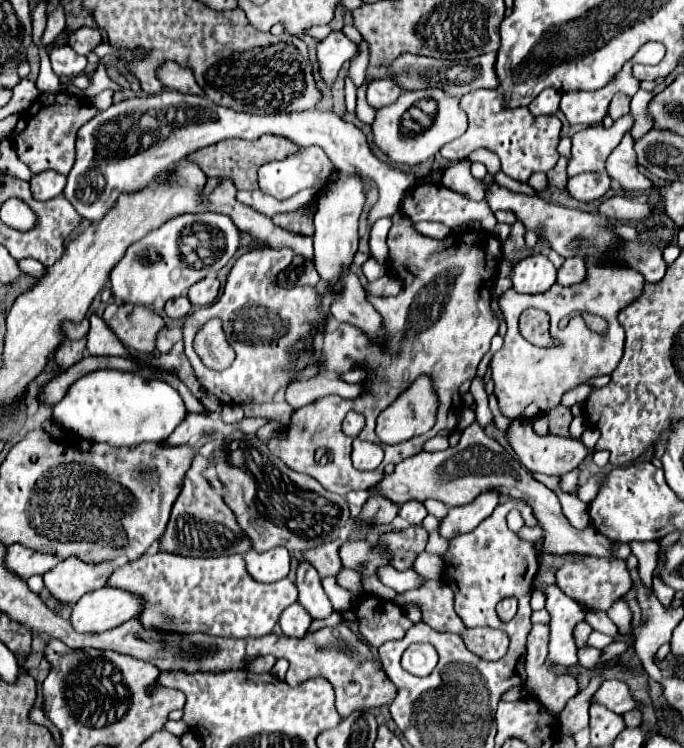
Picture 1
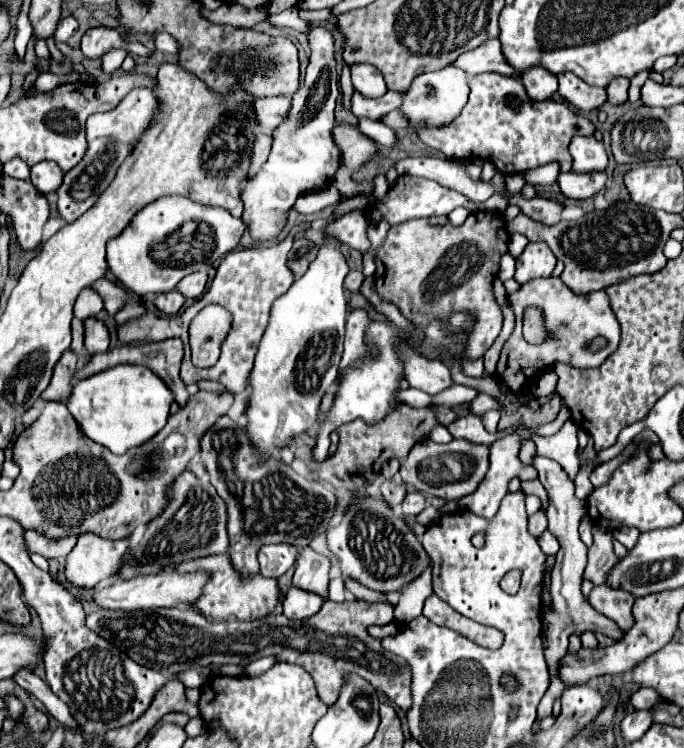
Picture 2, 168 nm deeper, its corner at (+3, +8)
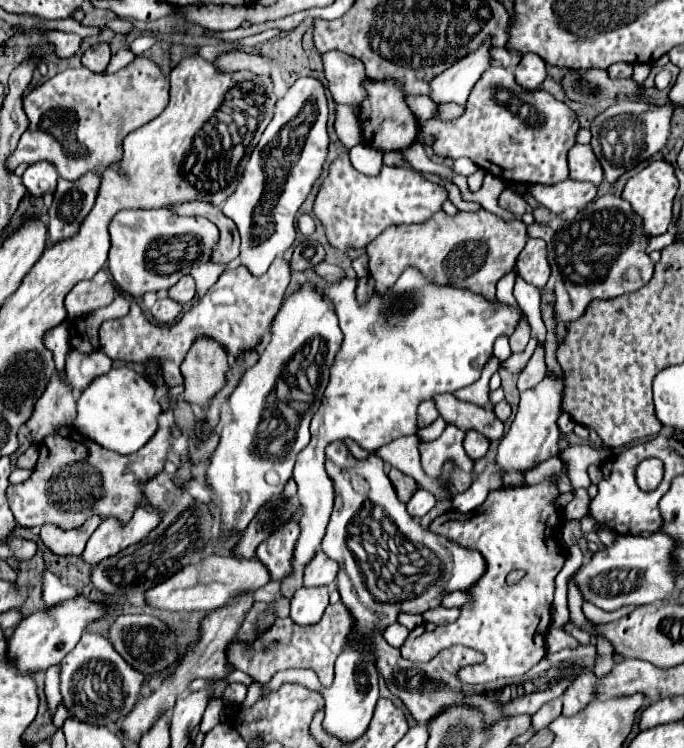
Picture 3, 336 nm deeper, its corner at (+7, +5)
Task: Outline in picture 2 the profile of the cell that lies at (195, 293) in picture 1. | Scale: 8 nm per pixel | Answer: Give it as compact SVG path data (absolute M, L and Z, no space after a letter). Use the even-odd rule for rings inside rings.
M196 271L196 273L188 275L188 277L184 277L184 281L180 281L180 285L176 289L186 299L198 299L206 291L206 283L208 283L208 273L206 271Z

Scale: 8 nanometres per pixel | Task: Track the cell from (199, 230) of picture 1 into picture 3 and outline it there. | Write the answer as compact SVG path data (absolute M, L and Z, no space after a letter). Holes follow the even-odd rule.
M172 208L122 210L110 222L110 238L108 270L122 292L140 298L146 292L168 290L182 276L190 274L200 258L202 264L210 262L220 230L202 216L180 216Z

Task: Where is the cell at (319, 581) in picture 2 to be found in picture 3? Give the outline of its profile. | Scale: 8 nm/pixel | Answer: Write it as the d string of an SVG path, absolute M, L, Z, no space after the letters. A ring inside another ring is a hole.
M322 550L304 566L304 586L330 586L336 580L338 564L330 560Z

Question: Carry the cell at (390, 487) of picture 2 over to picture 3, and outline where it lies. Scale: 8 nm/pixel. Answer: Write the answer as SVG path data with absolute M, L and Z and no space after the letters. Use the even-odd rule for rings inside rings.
M388 468L388 478L390 478L400 502L406 504L412 498L412 494L416 492L416 482L410 476L406 476L400 470L396 470L396 468Z

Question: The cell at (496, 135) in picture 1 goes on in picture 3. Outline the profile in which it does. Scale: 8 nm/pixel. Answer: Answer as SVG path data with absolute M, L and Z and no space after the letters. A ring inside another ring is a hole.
M492 64L478 84L472 88L472 94L468 98L464 116L458 116L456 120L438 120L430 118L420 124L416 142L424 142L426 138L432 138L432 150L434 154L442 158L470 158L474 164L484 168L486 172L498 176L504 182L522 182L522 184L556 184L568 178L568 164L566 154L576 144L576 136L580 130L580 122L576 114L568 108L568 104L556 100L552 94L544 90L526 92L520 88L514 80L512 70L500 68L500 64Z

